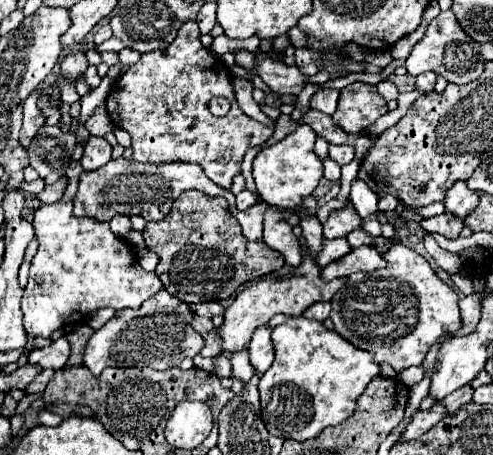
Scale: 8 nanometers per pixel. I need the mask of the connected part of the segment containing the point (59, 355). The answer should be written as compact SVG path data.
M60 337L56 339L50 347L44 347L44 349L34 349L30 355L28 355L28 363L36 363L44 369L62 369L66 365L70 357L70 343L66 337Z

